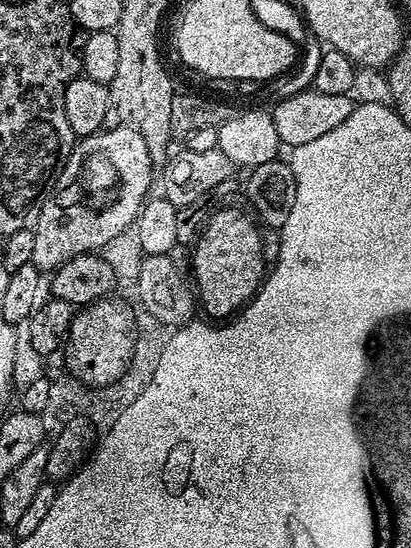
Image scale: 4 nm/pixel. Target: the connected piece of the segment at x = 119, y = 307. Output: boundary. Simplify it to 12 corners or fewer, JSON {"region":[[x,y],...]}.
{"region":[[128,302],[80,308],[67,332],[66,372],[111,381],[131,344]]}

